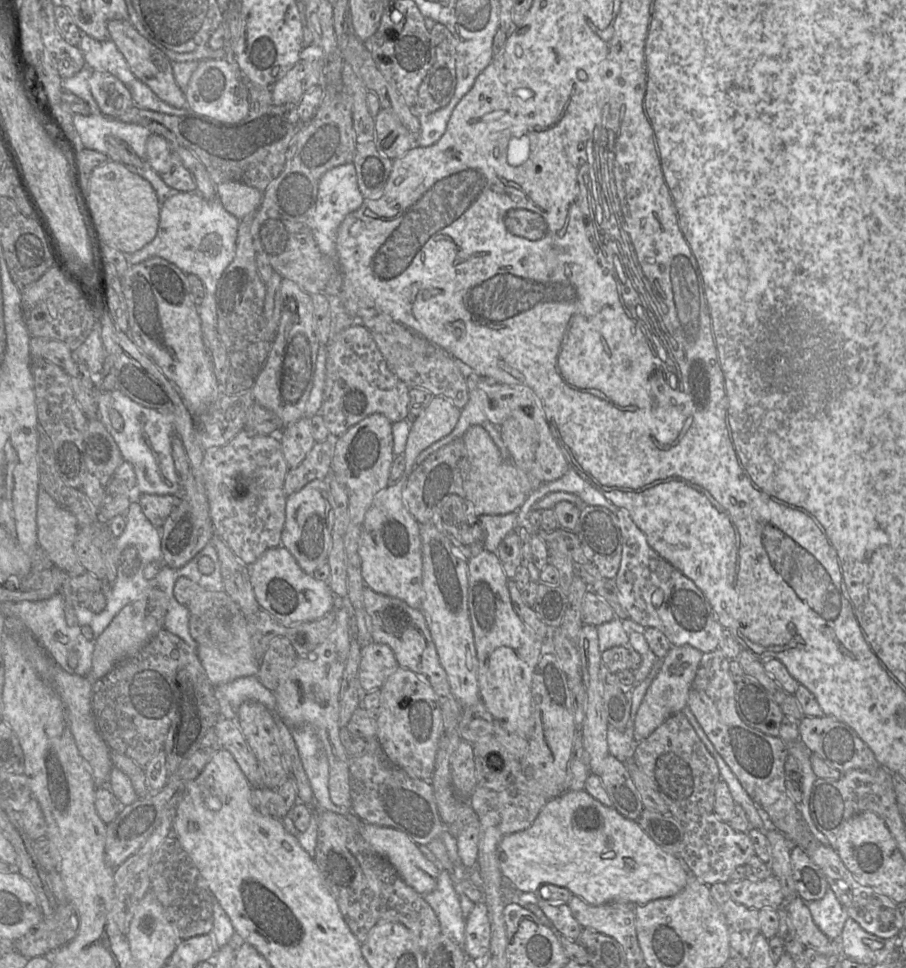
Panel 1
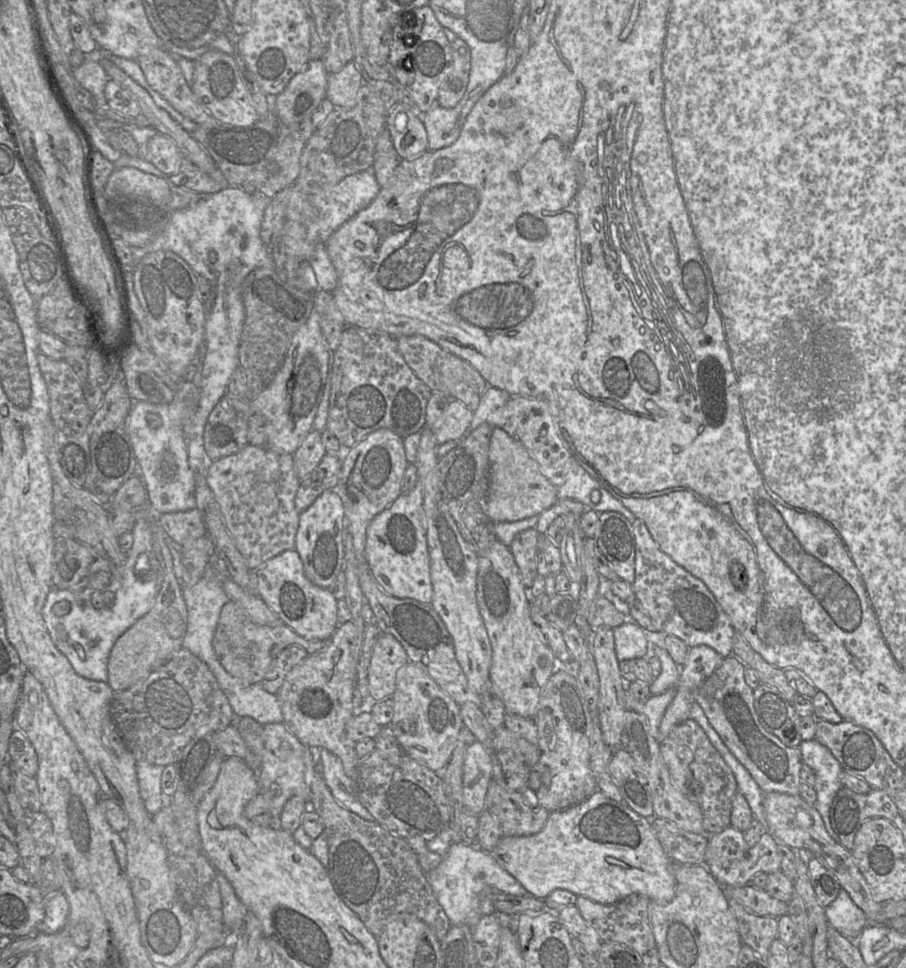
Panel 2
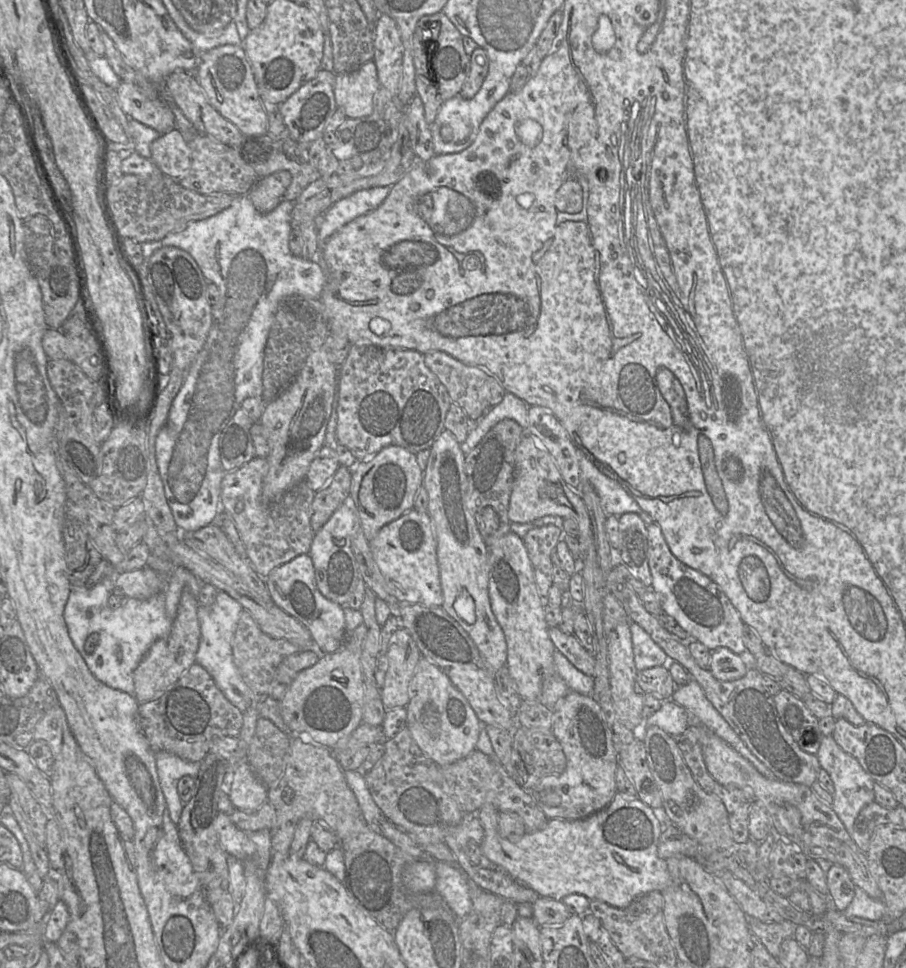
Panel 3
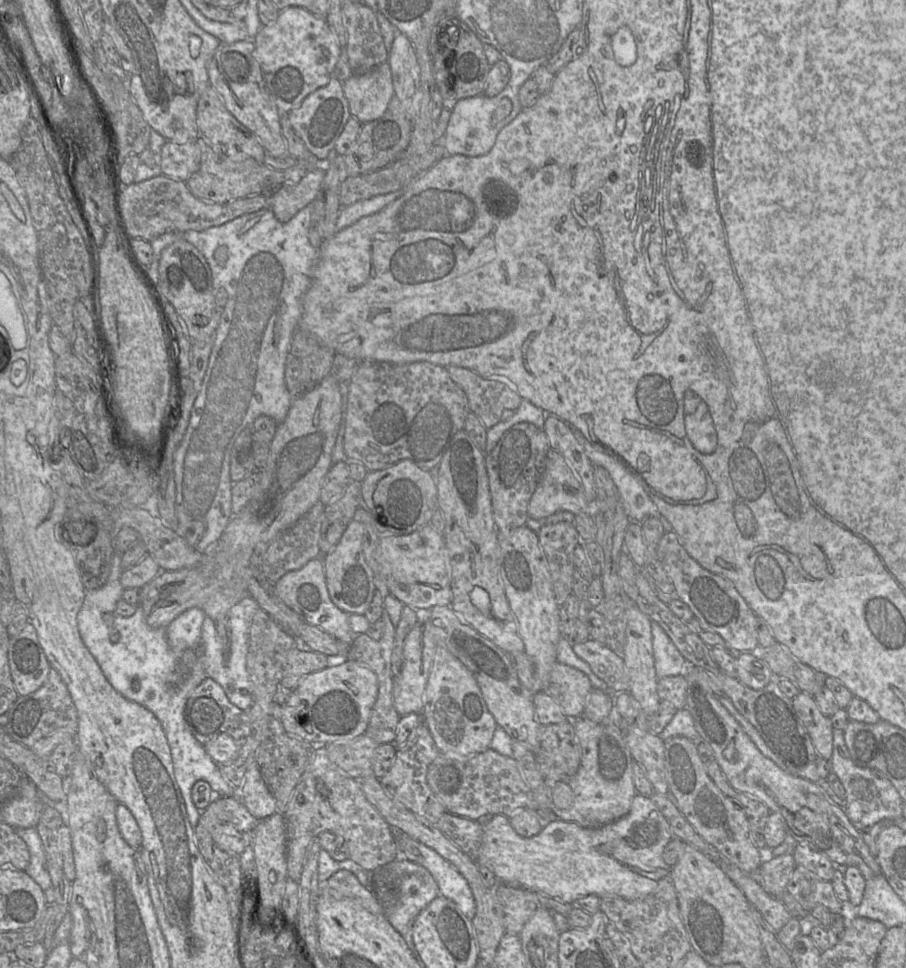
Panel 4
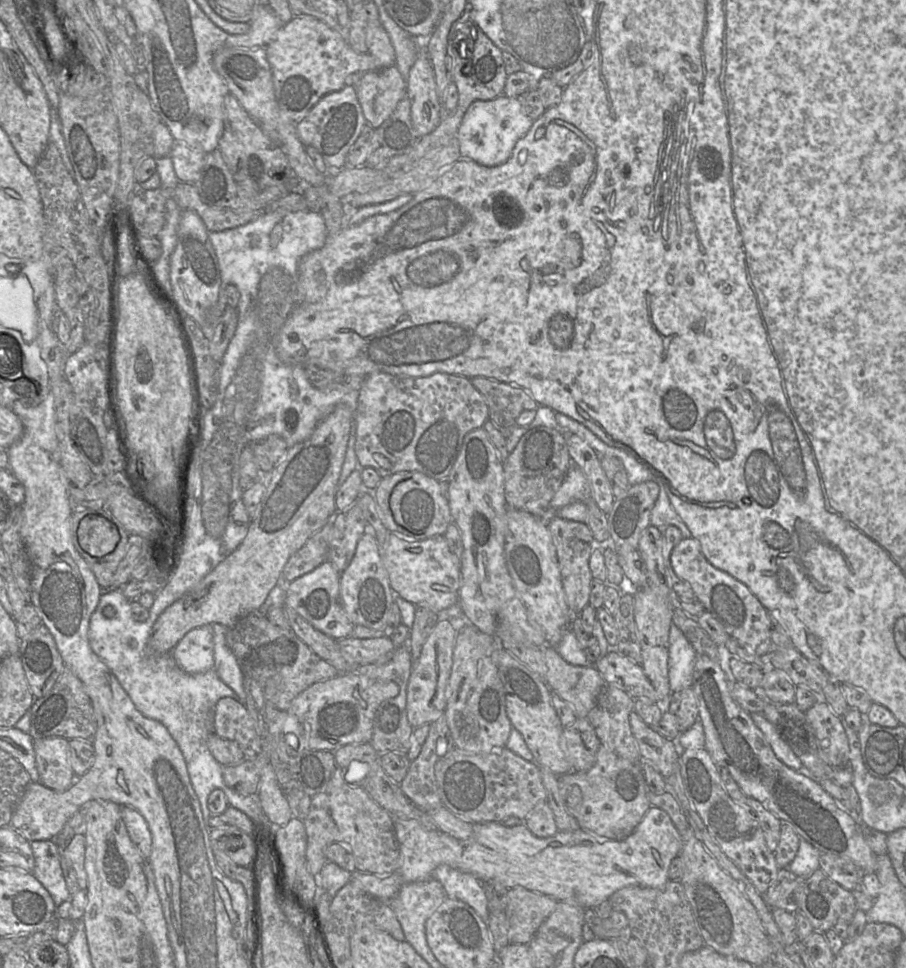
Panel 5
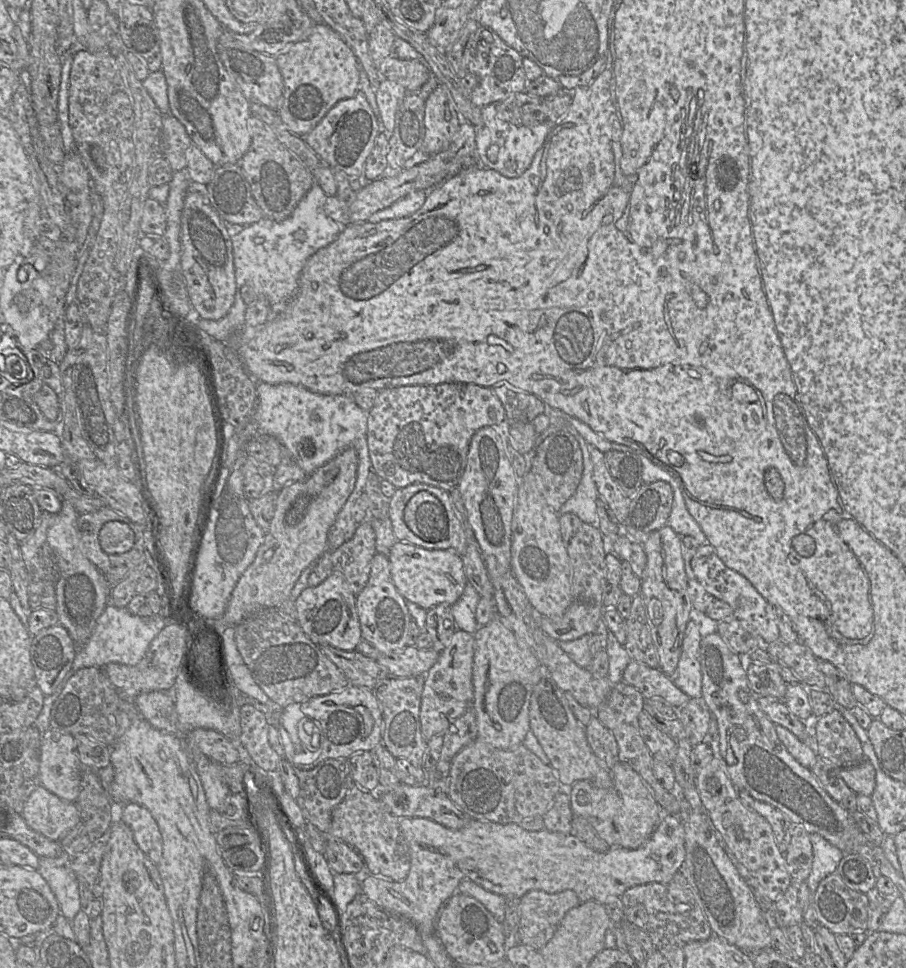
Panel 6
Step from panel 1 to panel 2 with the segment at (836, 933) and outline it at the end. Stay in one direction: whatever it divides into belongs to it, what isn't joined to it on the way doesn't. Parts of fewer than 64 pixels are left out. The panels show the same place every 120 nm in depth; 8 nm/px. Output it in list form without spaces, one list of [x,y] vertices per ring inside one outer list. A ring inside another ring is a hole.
[[[841,889],[836,899],[825,907],[825,915],[829,925],[849,939],[857,937],[868,923],[864,911],[844,889]]]

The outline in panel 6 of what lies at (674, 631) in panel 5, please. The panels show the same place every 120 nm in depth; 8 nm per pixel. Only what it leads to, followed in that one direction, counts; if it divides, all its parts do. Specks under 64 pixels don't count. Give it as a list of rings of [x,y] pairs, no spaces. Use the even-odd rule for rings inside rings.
[[[689,622],[683,638],[677,669],[669,676],[672,682],[690,698],[702,697],[701,640],[702,636],[698,627],[693,622]]]

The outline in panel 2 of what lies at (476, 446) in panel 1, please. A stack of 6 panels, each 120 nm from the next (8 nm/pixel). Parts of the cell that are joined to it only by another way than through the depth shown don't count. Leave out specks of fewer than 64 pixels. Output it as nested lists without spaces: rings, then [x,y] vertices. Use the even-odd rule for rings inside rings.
[[[493,428],[489,446],[489,486],[486,514],[494,522],[514,522],[540,515],[560,498],[526,448],[500,428]]]

